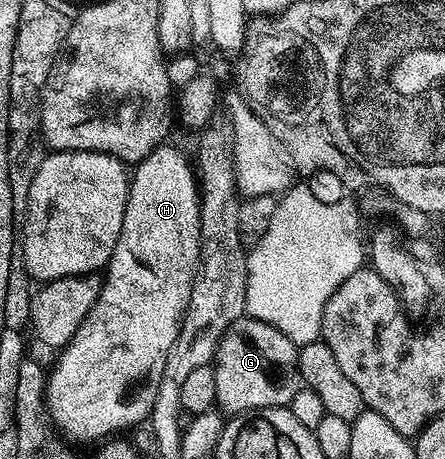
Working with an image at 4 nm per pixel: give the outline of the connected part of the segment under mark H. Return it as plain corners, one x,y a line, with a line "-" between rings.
165,142
155,148
146,159
135,165
130,176
128,186
128,201
126,202
126,214
122,218
122,234
118,238
118,246
114,246
114,254
108,259
108,267
102,276
100,294
90,314
78,326
74,338
59,353
54,367
46,376
46,399
48,401
48,413
52,416
52,423
65,437
73,436
76,440
103,441
105,438
118,434
122,428
128,428
139,420
147,421
152,414
154,398
158,394
158,382
162,378
162,370
166,366
166,354
170,346
178,338
178,330
187,312
187,304
190,302
191,286
197,273
199,260
199,212
200,194
197,173
194,164
188,160
176,148
171,148
171,143

